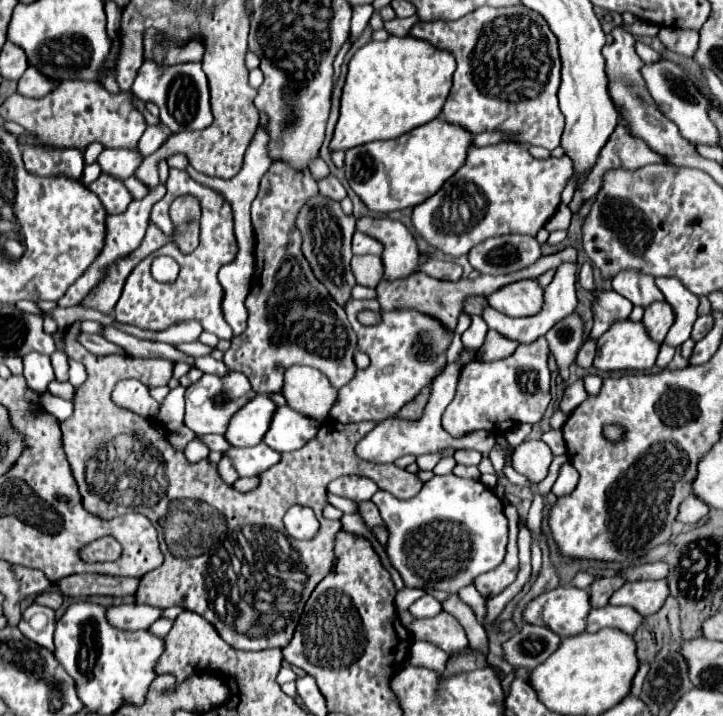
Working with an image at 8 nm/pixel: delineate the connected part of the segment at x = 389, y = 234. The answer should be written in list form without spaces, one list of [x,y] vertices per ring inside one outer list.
[[[360,216],[356,220],[356,230],[372,236],[378,232],[378,240],[382,242],[382,264],[384,264],[384,278],[398,280],[402,276],[410,276],[418,264],[418,246],[410,230],[392,218],[372,218]]]

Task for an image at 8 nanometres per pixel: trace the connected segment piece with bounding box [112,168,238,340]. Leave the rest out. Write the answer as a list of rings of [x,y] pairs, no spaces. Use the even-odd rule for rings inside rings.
[[[170,168],[170,178],[166,182],[166,188],[168,188],[166,196],[158,204],[154,204],[154,208],[152,208],[152,224],[156,224],[166,236],[170,236],[172,234],[172,220],[168,216],[170,204],[178,196],[192,194],[194,198],[198,198],[200,208],[202,208],[200,244],[192,254],[182,254],[172,242],[168,242],[160,250],[146,256],[132,270],[132,274],[126,278],[124,290],[120,294],[120,300],[114,306],[112,314],[122,324],[132,324],[132,326],[146,328],[146,330],[166,330],[168,326],[172,326],[176,322],[196,318],[196,320],[202,322],[206,332],[212,332],[212,334],[216,334],[218,338],[224,338],[224,340],[232,340],[232,336],[234,336],[232,328],[226,324],[226,320],[222,316],[222,308],[220,308],[222,286],[216,280],[218,268],[222,264],[228,264],[230,260],[234,260],[236,250],[238,250],[236,240],[234,240],[234,232],[232,232],[232,208],[230,208],[230,204],[226,204],[226,200],[222,200],[222,196],[218,196],[218,192],[194,182],[188,176],[186,170]],[[160,254],[168,254],[178,262],[180,274],[174,282],[158,282],[158,280],[152,278],[150,264]]]

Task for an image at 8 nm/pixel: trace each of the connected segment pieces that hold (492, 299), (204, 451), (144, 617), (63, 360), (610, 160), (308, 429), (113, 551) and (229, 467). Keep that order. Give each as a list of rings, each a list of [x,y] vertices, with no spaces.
[[[520,280],[488,296],[488,302],[506,316],[534,316],[542,310],[544,288],[536,280]]]
[[[194,438],[194,440],[190,440],[188,442],[188,446],[184,448],[184,454],[186,454],[186,458],[190,460],[190,462],[198,462],[198,460],[202,460],[202,458],[206,458],[208,456],[208,446],[202,442],[202,438]]]
[[[120,604],[110,606],[108,616],[118,628],[150,628],[162,616],[162,608],[148,604]]]
[[[56,350],[50,358],[52,358],[52,368],[54,368],[56,380],[60,380],[60,382],[69,380],[69,363],[67,355],[62,351]]]
[[[616,128],[606,148],[602,148],[602,156],[598,158],[594,172],[590,172],[590,180],[586,180],[586,184],[582,184],[582,190],[574,194],[574,200],[570,202],[570,210],[574,212],[582,200],[590,200],[598,194],[598,190],[602,188],[602,178],[608,170],[614,170],[614,168],[636,170],[646,164],[658,164],[660,160],[662,156],[658,156],[656,152],[650,152],[650,148],[642,144],[642,140],[634,136],[626,136],[626,128]]]
[[[280,406],[272,418],[264,442],[276,452],[294,452],[316,436],[320,424],[290,406]]]
[[[106,536],[80,548],[80,558],[84,562],[111,562],[117,560],[122,547],[112,536]]]
[[[222,456],[222,460],[218,462],[218,470],[220,470],[220,476],[226,484],[234,484],[238,480],[238,472],[228,456]]]

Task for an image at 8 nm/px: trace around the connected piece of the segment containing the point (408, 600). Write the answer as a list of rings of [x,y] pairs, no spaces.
[[[404,587],[402,590],[398,591],[395,596],[394,602],[397,611],[403,612],[404,610],[408,610],[409,607],[424,594],[425,591],[423,589]]]

